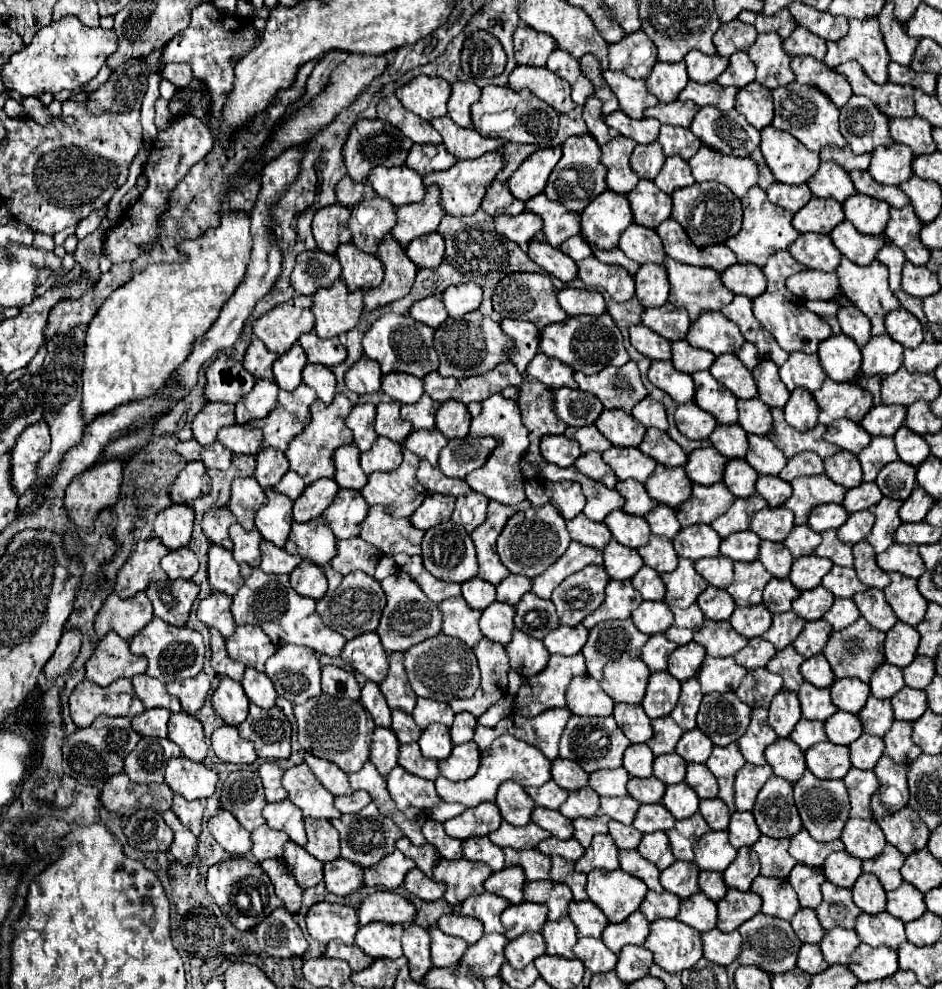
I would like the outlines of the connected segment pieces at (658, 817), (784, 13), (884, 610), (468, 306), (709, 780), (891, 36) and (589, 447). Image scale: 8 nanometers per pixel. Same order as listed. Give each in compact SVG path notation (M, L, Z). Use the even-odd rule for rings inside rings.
M641 805L637 811L637 817L633 821L633 827L637 827L641 833L653 833L653 831L667 831L675 825L673 815L665 805Z
M781 9L771 17L765 13L757 13L757 21L753 25L759 33L777 33L781 39L789 37L793 33L793 29L797 27L789 9Z
M867 589L863 593L855 593L853 601L859 607L861 615L875 629L889 631L895 625L897 617L895 617L893 609L887 605L887 599L885 599L885 595L883 595L881 589Z
M461 283L443 291L443 303L449 317L461 317L465 313L477 311L481 305L481 287L475 283Z
M687 763L685 783L691 785L701 799L717 797L717 791L719 791L717 779L715 779L713 773L711 773L705 765L701 765L701 763Z
M885 3L883 11L879 13L879 21L881 21L881 33L885 37L885 45L891 55L891 61L899 65L909 65L913 61L913 53L919 41L905 33L905 25L897 21L893 15L893 5Z
M587 425L587 427L567 427L565 429L565 435L569 439L579 441L583 453L585 451L599 451L599 453L603 453L605 449L611 447L611 443L599 433L599 429L595 425Z

